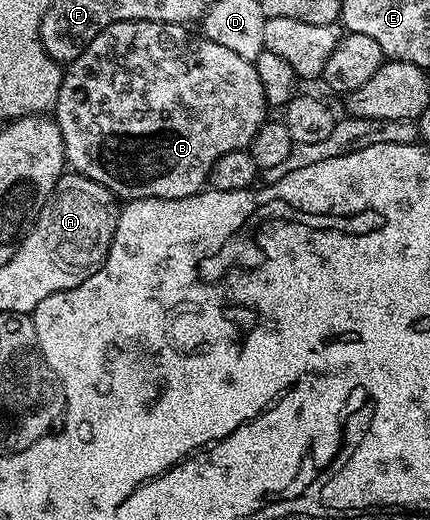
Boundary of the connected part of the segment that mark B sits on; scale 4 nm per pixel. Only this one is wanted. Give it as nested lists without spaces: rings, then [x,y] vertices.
[[[118,21],[102,29],[87,44],[85,51],[63,69],[61,91],[57,91],[53,116],[59,124],[61,139],[65,143],[67,165],[74,172],[101,183],[119,199],[140,201],[142,197],[160,197],[166,201],[176,201],[182,197],[192,197],[207,185],[207,176],[211,174],[213,163],[217,163],[221,155],[229,155],[229,151],[247,149],[250,146],[251,140],[269,117],[265,91],[261,91],[261,79],[257,79],[254,61],[241,59],[237,51],[229,51],[229,47],[221,47],[221,43],[208,41],[202,35],[194,37],[191,31],[185,25],[160,21]]]

